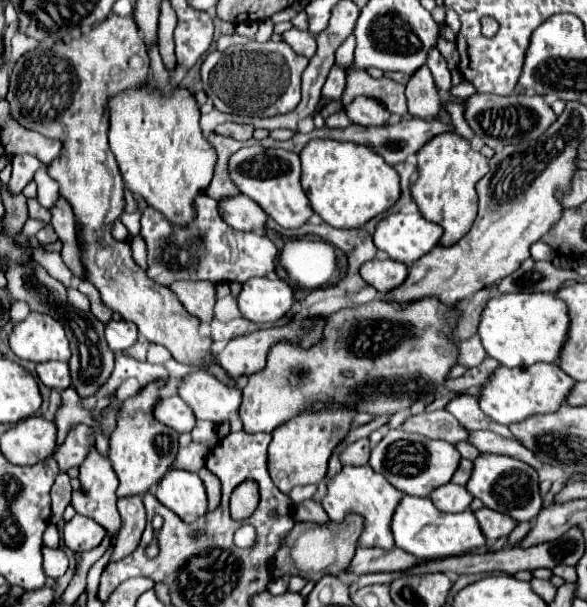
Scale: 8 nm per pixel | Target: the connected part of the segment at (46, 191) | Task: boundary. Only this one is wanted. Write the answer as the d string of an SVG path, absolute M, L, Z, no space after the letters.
M42 166L36 172L34 182L38 184L38 200L40 200L40 206L44 206L46 210L52 210L56 206L56 200L58 200L60 192L58 192L58 184L48 176L46 166Z

